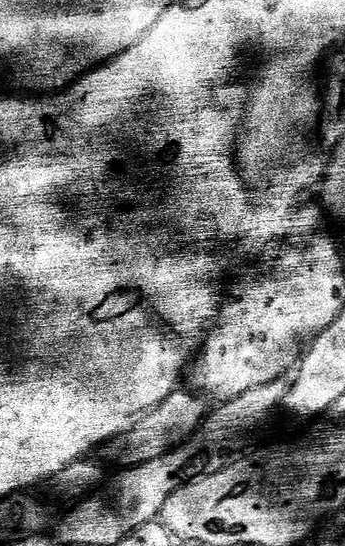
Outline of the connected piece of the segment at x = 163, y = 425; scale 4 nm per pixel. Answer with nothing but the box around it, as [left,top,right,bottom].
[105,389,208,469]

